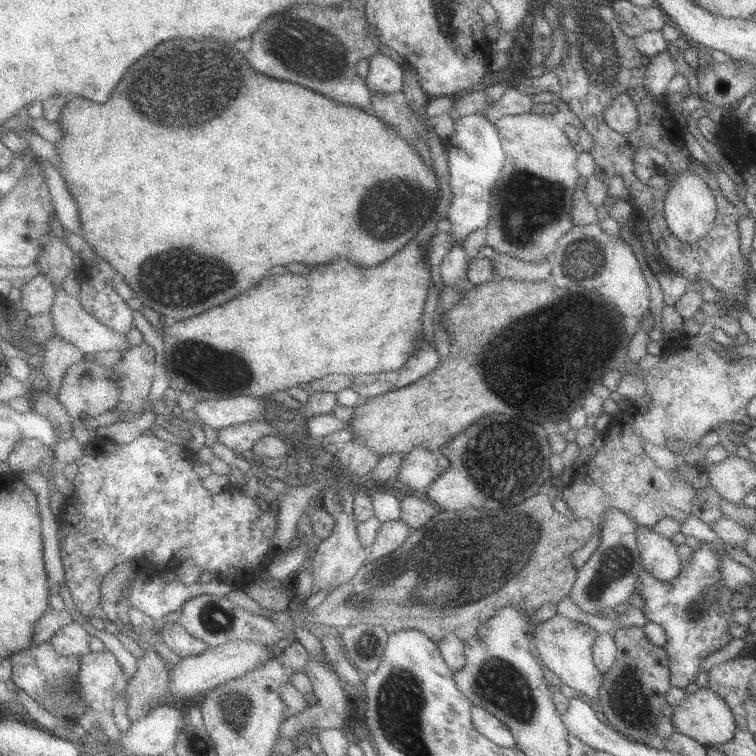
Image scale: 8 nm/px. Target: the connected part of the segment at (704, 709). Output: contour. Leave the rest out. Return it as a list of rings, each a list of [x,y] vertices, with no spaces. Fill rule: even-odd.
[[[701,688],[692,694],[687,693],[678,704],[671,707],[670,719],[674,730],[694,740],[703,748],[707,748],[707,746],[717,747],[731,740],[735,730],[734,718],[727,703],[723,702],[723,699],[711,689]]]

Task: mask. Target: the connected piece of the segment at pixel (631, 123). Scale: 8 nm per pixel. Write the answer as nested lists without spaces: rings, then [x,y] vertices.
[[[626,94],[615,95],[611,104],[602,112],[607,126],[620,135],[633,132],[639,123],[635,103]]]

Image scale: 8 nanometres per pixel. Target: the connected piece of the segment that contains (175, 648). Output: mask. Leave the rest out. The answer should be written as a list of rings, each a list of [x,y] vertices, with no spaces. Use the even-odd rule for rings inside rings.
[[[181,622],[173,625],[163,624],[161,640],[163,643],[181,659],[202,655],[213,648],[206,642],[195,638]]]

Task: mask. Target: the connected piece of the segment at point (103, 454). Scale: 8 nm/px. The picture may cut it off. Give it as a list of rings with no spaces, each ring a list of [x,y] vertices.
[[[143,432],[136,439],[130,443],[117,443],[112,439],[106,437],[95,437],[85,444],[85,452],[83,458],[80,458],[77,462],[79,466],[79,472],[75,476],[74,488],[75,493],[72,497],[66,499],[62,510],[59,513],[61,516],[61,524],[64,539],[59,542],[59,550],[61,552],[61,562],[65,572],[65,580],[67,586],[73,596],[75,607],[79,610],[83,616],[87,619],[91,618],[93,610],[95,608],[101,608],[105,606],[105,601],[101,598],[101,584],[103,580],[107,578],[107,574],[123,564],[123,562],[132,562],[137,569],[145,569],[145,572],[153,575],[163,575],[170,570],[176,570],[179,566],[183,566],[187,561],[194,561],[202,568],[203,572],[213,572],[215,577],[222,580],[227,579],[231,581],[237,588],[244,588],[249,583],[255,583],[259,578],[264,577],[269,566],[269,562],[273,560],[274,554],[278,547],[274,543],[277,533],[280,531],[280,520],[275,511],[259,509],[257,499],[255,497],[247,496],[243,489],[240,487],[233,487],[229,490],[223,490],[223,492],[214,493],[207,490],[204,485],[204,480],[199,478],[199,474],[195,472],[193,463],[198,461],[198,457],[195,452],[187,447],[178,446],[162,440],[153,432]]]

